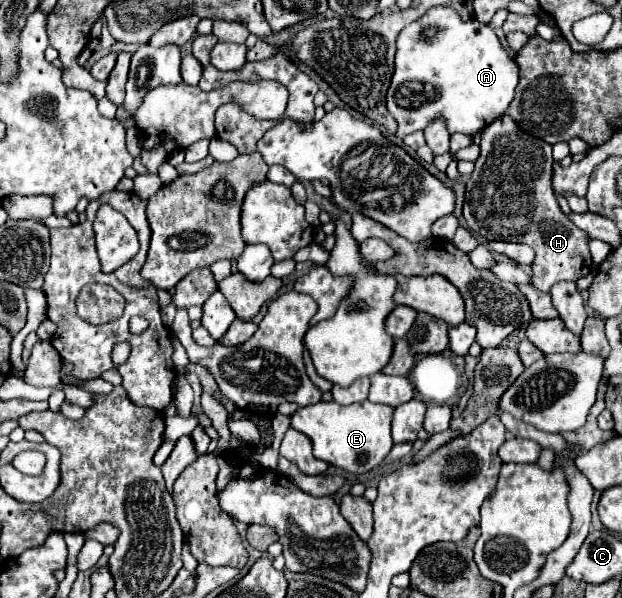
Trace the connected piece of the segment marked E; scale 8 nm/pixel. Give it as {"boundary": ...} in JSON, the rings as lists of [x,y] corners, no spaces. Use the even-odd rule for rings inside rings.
{"boundary":[[[335,401],[329,403],[315,403],[301,407],[293,413],[291,417],[291,427],[305,433],[311,443],[313,443],[313,453],[317,455],[317,459],[327,461],[329,465],[335,465],[339,469],[345,469],[347,473],[369,473],[373,467],[377,467],[391,451],[393,441],[391,441],[391,415],[393,409],[389,405],[379,405],[379,403],[371,403],[371,401],[363,401],[363,403],[353,403],[353,405],[339,405]]]}

